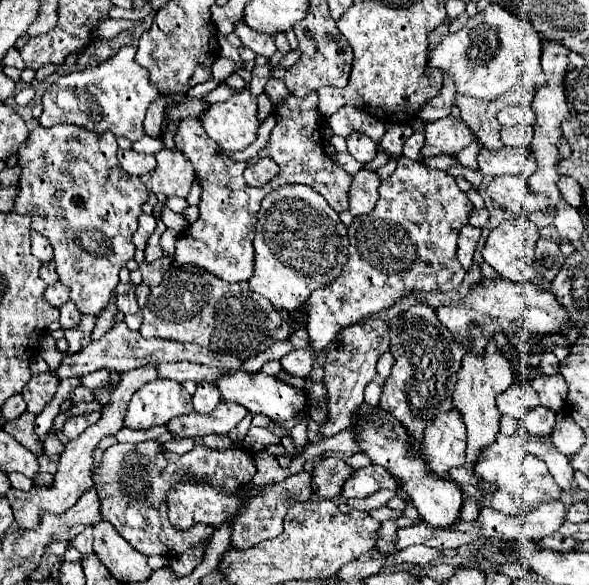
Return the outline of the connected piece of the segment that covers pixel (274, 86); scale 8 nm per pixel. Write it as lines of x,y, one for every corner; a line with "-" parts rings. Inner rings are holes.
271,77
267,81
267,85
265,85
265,95
269,97
269,101
273,103
273,109
275,109
275,107
279,107
283,103
285,97
289,97
289,91
287,91
287,87
285,87
283,81

